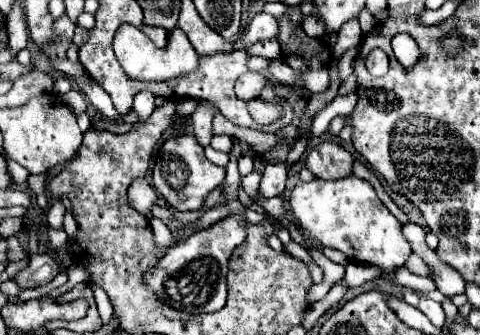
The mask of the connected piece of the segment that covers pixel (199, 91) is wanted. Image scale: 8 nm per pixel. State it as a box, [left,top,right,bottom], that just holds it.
[156,49,292,133]

